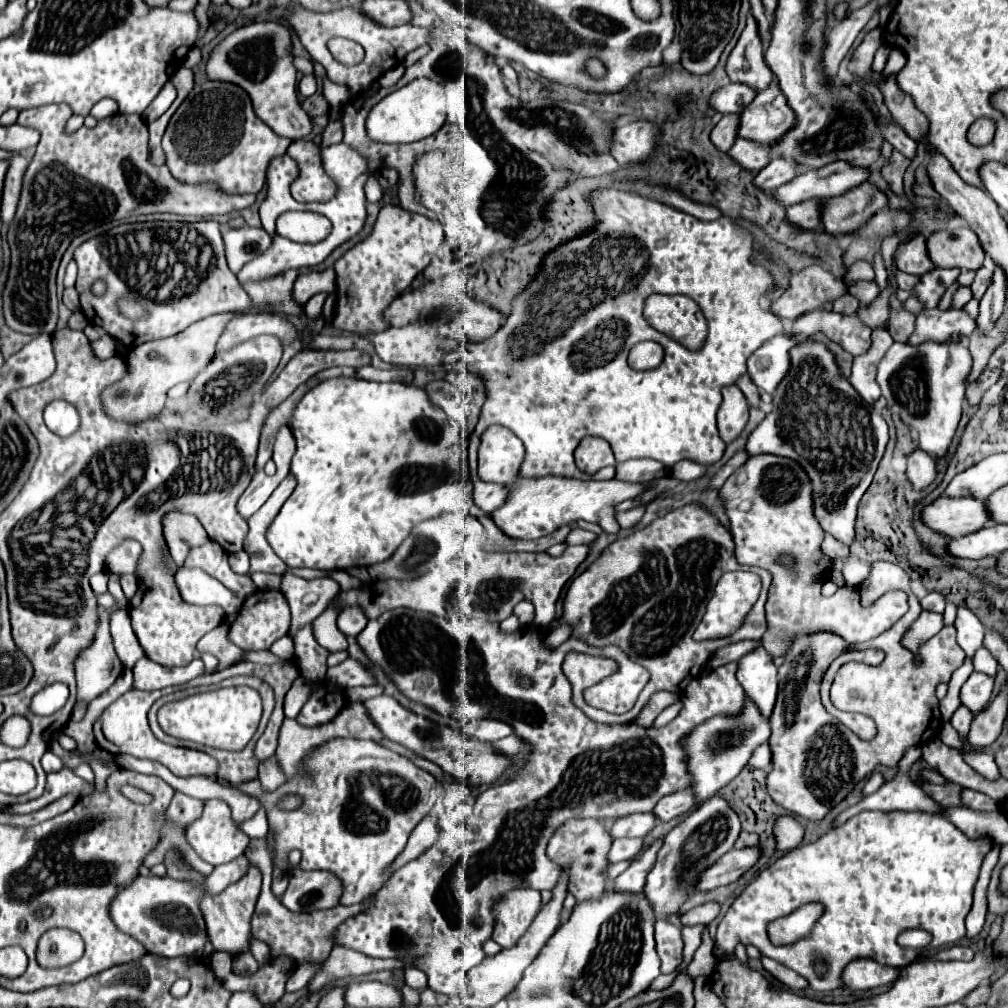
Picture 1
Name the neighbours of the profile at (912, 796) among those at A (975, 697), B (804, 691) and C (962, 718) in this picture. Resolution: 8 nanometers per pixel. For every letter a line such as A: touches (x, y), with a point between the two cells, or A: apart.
A: apart
B: touches (906, 750)
C: apart

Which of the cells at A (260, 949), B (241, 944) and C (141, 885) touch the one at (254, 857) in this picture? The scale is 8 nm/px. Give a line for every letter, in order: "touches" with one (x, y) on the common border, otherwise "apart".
A: touches (265, 944)
B: touches (257, 897)
C: touches (247, 859)

